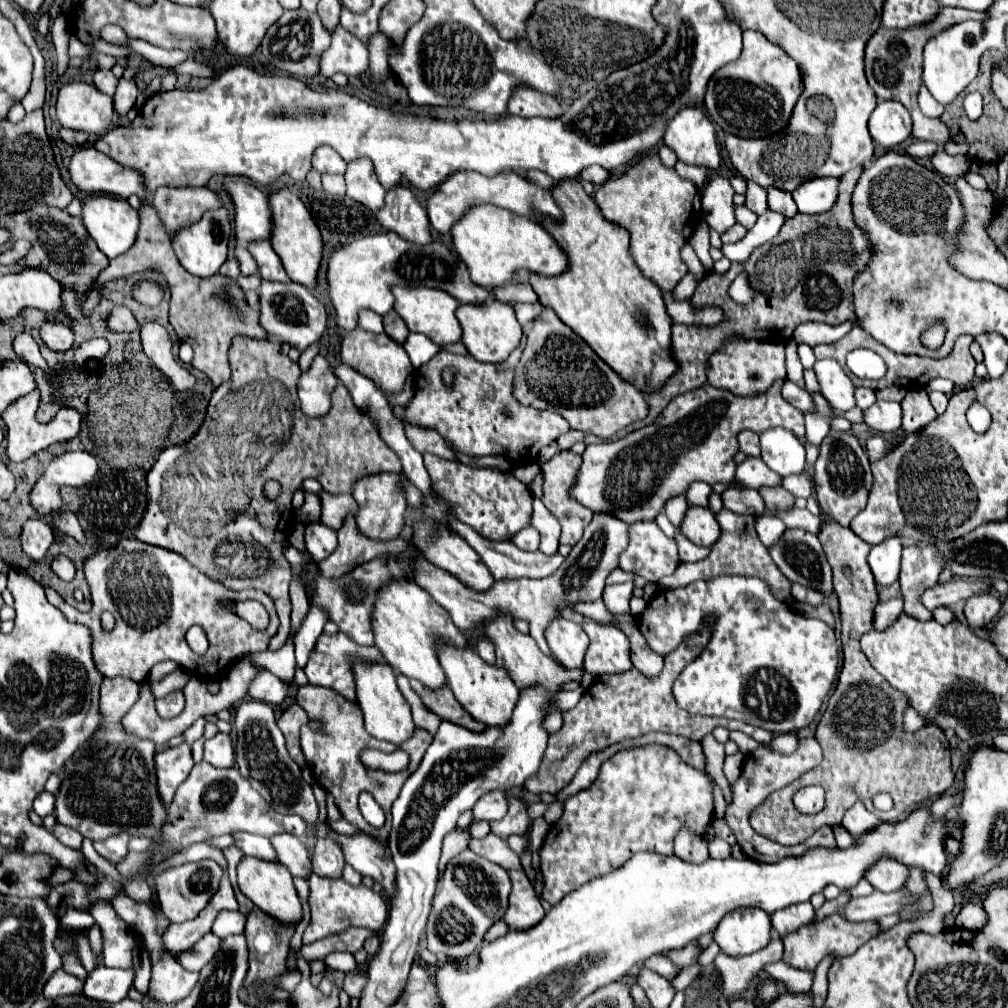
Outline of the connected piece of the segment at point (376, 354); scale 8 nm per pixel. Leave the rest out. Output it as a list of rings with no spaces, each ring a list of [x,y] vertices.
[[[355,328],[353,332],[347,332],[341,342],[341,362],[355,368],[359,374],[367,376],[385,396],[393,396],[403,390],[405,380],[409,376],[411,360],[405,352],[405,348],[397,346],[395,340],[391,340],[387,334],[373,334],[363,328]]]

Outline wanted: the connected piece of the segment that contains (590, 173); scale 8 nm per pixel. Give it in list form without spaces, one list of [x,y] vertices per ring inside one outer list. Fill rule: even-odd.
[[[589,166],[589,168],[585,168],[585,170],[583,170],[579,176],[581,176],[583,180],[591,182],[591,184],[601,186],[601,184],[605,184],[605,182],[607,182],[609,172],[607,172],[605,168],[601,168],[601,166]]]

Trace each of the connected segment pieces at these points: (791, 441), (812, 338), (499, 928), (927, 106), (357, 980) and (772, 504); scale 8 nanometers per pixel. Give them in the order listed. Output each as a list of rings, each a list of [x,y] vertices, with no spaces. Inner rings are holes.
[[[769,428],[761,434],[761,460],[779,476],[805,470],[805,448],[785,428]]]
[[[806,322],[799,324],[793,340],[797,344],[807,344],[807,346],[817,346],[817,344],[833,344],[839,342],[847,332],[851,330],[851,324],[841,324],[841,326],[830,326],[820,322]]]
[[[503,920],[495,922],[495,924],[489,928],[489,932],[485,934],[485,938],[483,938],[483,944],[487,944],[487,942],[493,942],[493,940],[497,940],[499,936],[505,936],[505,932],[507,932],[507,926],[505,926],[505,922],[503,922]]]
[[[921,84],[919,106],[921,106],[921,112],[929,118],[939,118],[943,112],[943,104],[937,104],[937,100],[933,100],[933,96],[929,96],[929,90],[925,88],[925,84]]]
[[[351,972],[351,974],[347,974],[347,976],[345,976],[343,990],[345,990],[351,998],[361,998],[363,988],[365,988],[365,976],[355,974],[355,972]]]
[[[777,486],[777,488],[761,488],[759,494],[765,500],[765,506],[769,510],[787,510],[795,502],[795,498],[781,486]]]

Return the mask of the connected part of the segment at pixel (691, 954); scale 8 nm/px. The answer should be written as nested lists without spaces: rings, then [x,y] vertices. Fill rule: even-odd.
[[[693,942],[693,944],[687,944],[685,948],[679,948],[673,952],[663,952],[663,956],[667,956],[675,966],[679,966],[679,970],[683,970],[693,964],[699,964],[701,952],[703,952],[703,948],[699,946],[699,942]]]

